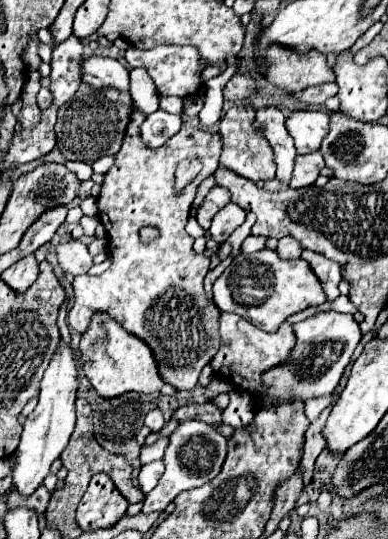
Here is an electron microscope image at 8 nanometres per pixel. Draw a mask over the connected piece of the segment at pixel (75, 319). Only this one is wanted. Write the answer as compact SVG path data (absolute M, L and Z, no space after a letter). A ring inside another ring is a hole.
M135 109L123 145L115 157L115 165L107 171L97 199L99 219L109 235L111 267L99 277L75 277L69 325L77 333L83 333L95 311L107 311L127 327L129 333L151 343L165 383L175 389L193 389L201 369L213 359L219 347L219 309L203 291L209 257L193 251L193 237L185 233L185 223L197 185L217 169L221 137L185 125L161 149L151 151L139 137L143 119L145 115ZM185 157L199 157L203 169L181 193L177 193L175 171ZM143 225L157 225L161 235L151 243L141 243L137 231Z

